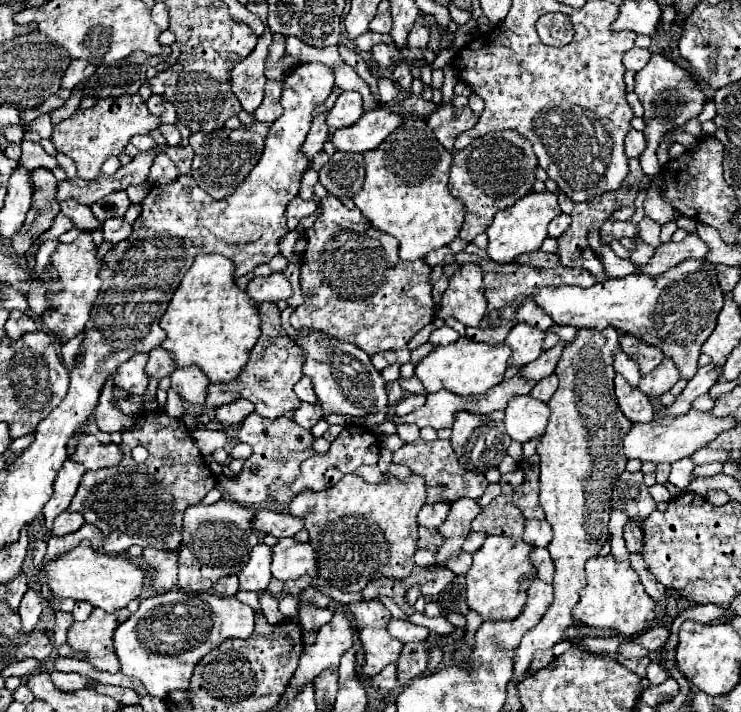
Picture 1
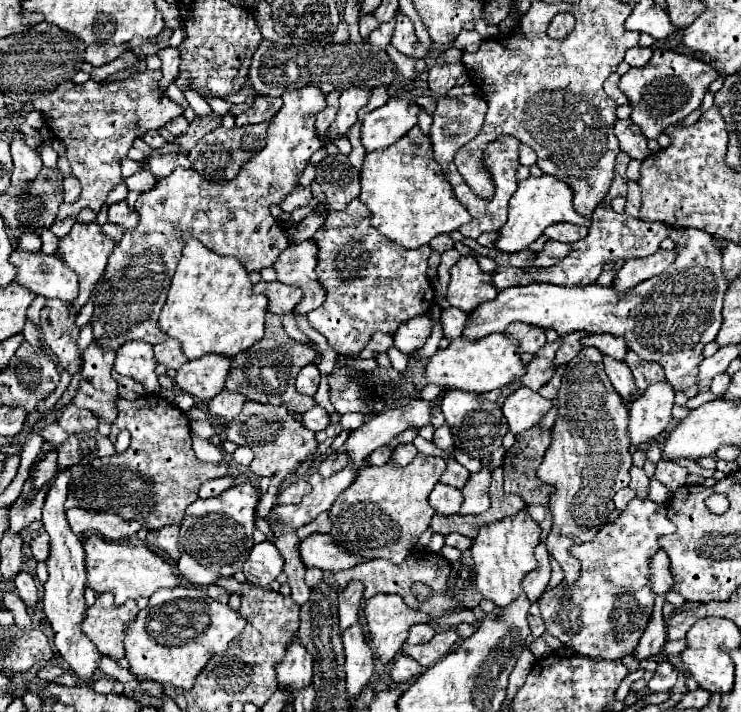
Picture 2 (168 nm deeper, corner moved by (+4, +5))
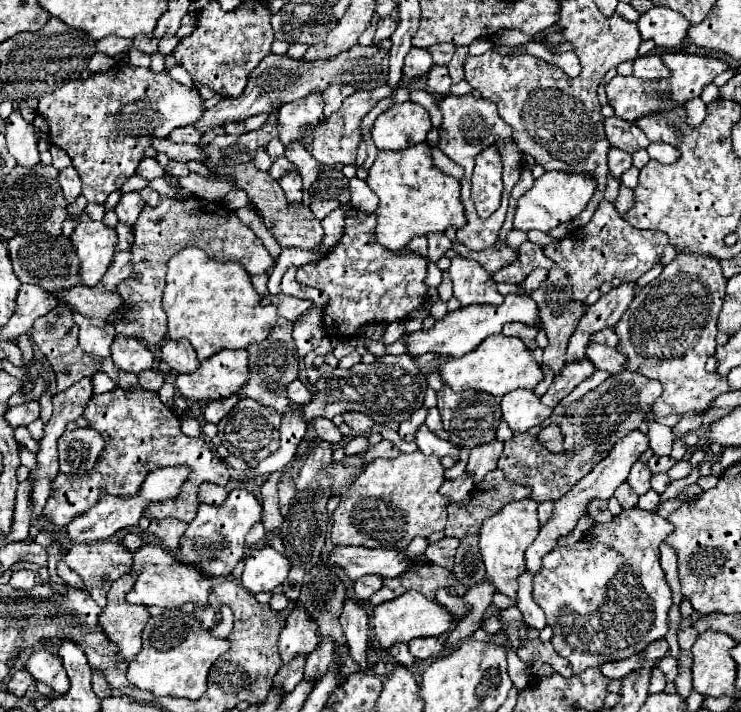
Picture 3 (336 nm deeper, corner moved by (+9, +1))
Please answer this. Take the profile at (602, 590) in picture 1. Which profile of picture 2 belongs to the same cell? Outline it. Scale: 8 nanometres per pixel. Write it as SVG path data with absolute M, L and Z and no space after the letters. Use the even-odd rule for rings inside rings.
M633 499L621 513L615 523L607 523L601 527L599 535L583 545L573 547L573 555L581 561L581 577L575 581L569 589L563 589L561 585L555 589L549 589L539 599L541 617L545 621L545 631L553 637L557 637L563 645L571 647L579 655L595 657L595 659L621 659L623 655L631 653L637 643L639 635L643 631L643 623L647 623L653 607L653 589L649 581L649 559L659 551L657 539L661 535L669 535L675 531L675 525L667 519L667 505L653 503L651 499L639 501Z

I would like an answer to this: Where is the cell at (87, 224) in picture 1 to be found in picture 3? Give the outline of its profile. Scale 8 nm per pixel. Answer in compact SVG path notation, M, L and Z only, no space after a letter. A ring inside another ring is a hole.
M70 165L70 167L66 167L66 169L60 171L58 181L60 181L62 191L64 191L64 195L66 195L66 201L72 203L72 201L80 195L80 191L82 191L82 181L80 181L78 171Z

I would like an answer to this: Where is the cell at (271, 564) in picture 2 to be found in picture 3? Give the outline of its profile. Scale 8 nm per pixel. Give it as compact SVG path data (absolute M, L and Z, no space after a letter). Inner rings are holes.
M264 547L254 551L246 559L242 585L252 593L272 591L274 587L282 585L282 581L288 577L288 571L290 571L290 561L276 549Z

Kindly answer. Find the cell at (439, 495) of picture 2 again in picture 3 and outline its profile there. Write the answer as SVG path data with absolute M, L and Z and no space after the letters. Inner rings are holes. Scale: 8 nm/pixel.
M464 473L460 475L458 479L452 479L452 481L446 481L442 487L440 487L440 493L450 497L452 501L462 501L470 489L474 487L474 481L472 481L472 475L470 473Z

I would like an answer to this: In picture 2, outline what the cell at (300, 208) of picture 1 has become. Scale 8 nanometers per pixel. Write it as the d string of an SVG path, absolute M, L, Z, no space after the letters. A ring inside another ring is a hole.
M295 187L295 191L291 193L291 195L287 195L287 199L279 205L281 207L281 211L285 211L285 213L291 213L293 209L297 209L297 207L303 207L303 205L307 205L309 201L311 201L311 189L305 189L305 187Z

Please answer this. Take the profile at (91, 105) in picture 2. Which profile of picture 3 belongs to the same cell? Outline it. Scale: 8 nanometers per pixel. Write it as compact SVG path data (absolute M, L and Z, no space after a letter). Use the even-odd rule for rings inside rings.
M118 63L104 73L92 73L88 79L68 81L60 89L44 95L38 105L38 113L50 127L50 141L70 155L72 165L82 177L82 195L90 203L104 203L112 191L118 191L122 183L136 173L152 139L166 139L176 127L198 123L204 111L204 99L196 87L188 89L170 79L166 71L154 73L152 69L134 67L132 63Z

